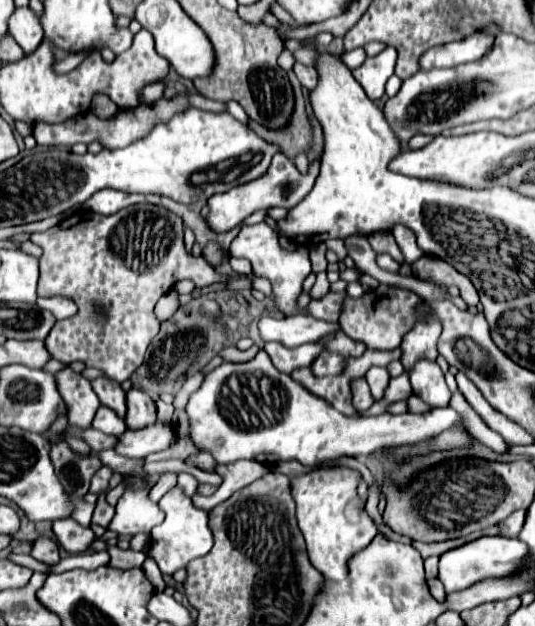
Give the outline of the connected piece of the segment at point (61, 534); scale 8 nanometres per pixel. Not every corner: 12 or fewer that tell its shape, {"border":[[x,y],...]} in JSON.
{"border":[[71,518],[55,520],[59,544],[71,554],[95,540],[91,528]]}

